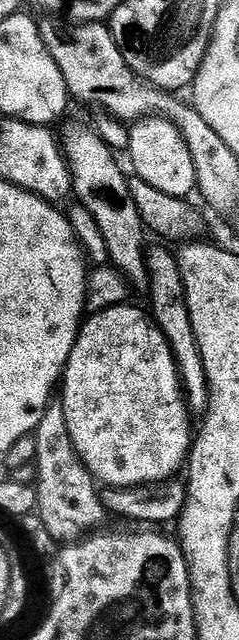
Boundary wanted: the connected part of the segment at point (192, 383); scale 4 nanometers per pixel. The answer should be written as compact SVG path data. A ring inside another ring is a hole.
M152 250L147 256L147 271L151 274L149 296L151 295L152 308L150 307L150 310L153 314L153 322L167 339L171 352L175 355L175 366L179 368L181 383L185 388L185 398L190 410L206 412L209 407L207 374L201 361L197 337L193 333L193 321L189 321L189 305L179 260L172 252L170 255L167 251Z

